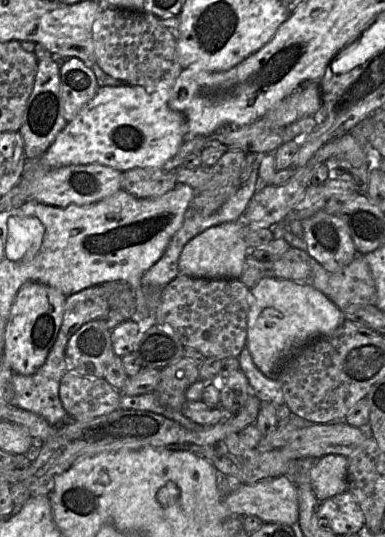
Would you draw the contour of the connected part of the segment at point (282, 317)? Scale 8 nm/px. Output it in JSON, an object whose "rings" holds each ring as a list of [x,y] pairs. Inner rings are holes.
{"rings":[[[263,278],[249,289],[246,346],[257,368],[275,378],[283,364],[319,337],[333,332],[345,317],[323,293],[299,282]]]}

